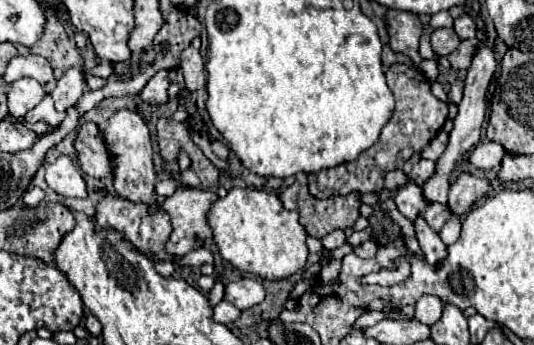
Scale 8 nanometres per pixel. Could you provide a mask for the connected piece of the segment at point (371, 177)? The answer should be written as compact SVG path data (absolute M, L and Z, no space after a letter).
M395 63L389 67L389 71L385 75L387 75L387 85L395 95L395 111L393 111L393 117L389 119L389 123L383 127L379 141L371 149L361 153L355 161L351 161L349 171L347 171L347 165L341 163L331 169L309 173L307 185L309 185L309 193L313 197L329 199L333 195L347 195L353 191L357 191L357 193L381 191L385 175L389 171L397 169L397 163L407 161L413 153L419 153L423 147L427 147L427 143L443 127L443 123L447 119L447 103L439 101L431 93L431 85L429 85L427 77L417 67Z

